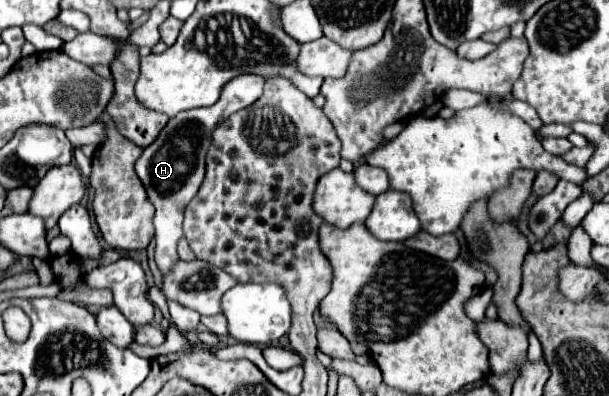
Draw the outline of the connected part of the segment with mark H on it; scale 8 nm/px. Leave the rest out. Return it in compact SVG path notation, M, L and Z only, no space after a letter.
M240 74L226 82L220 92L220 100L210 108L194 108L176 114L162 128L158 138L144 148L142 156L136 160L136 174L142 180L150 202L156 208L154 214L154 238L156 238L156 264L162 272L170 270L170 264L178 260L176 244L182 238L182 214L186 204L198 192L204 178L204 156L210 148L210 134L218 122L226 120L230 114L248 108L262 96L264 78L258 74Z

